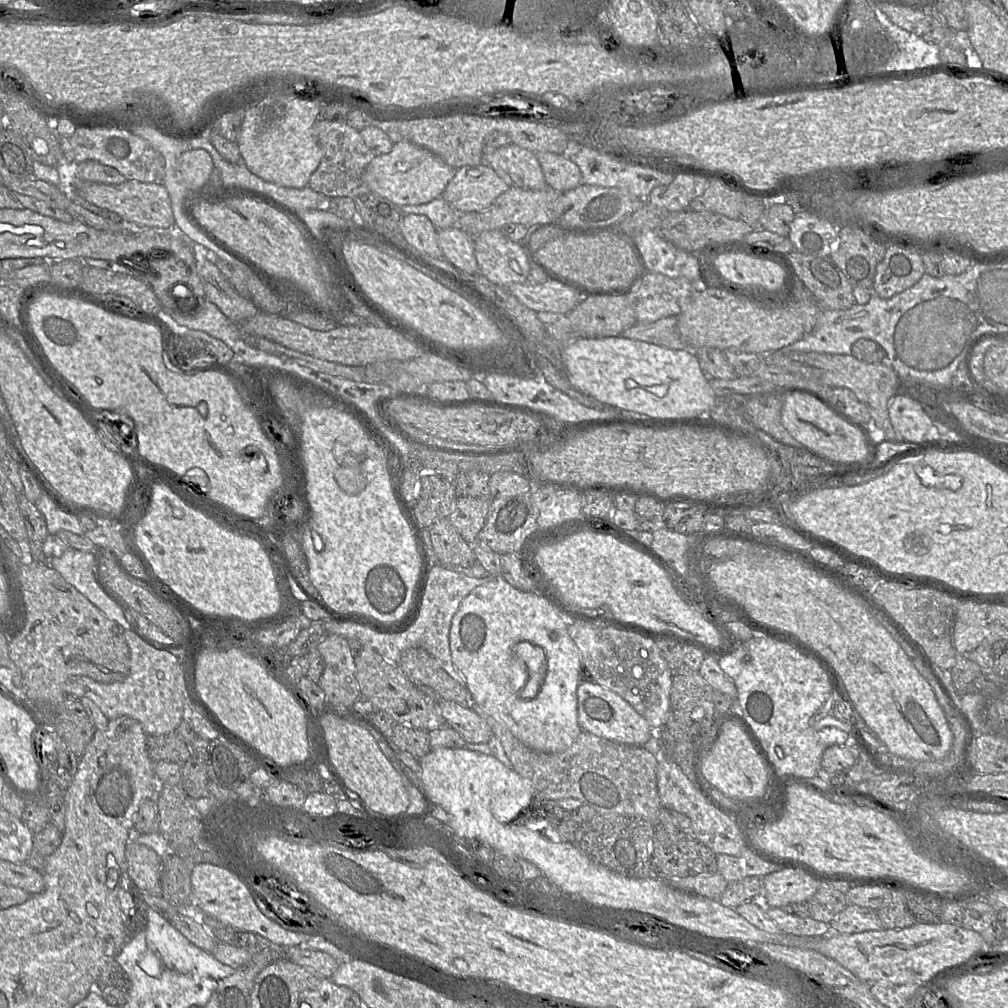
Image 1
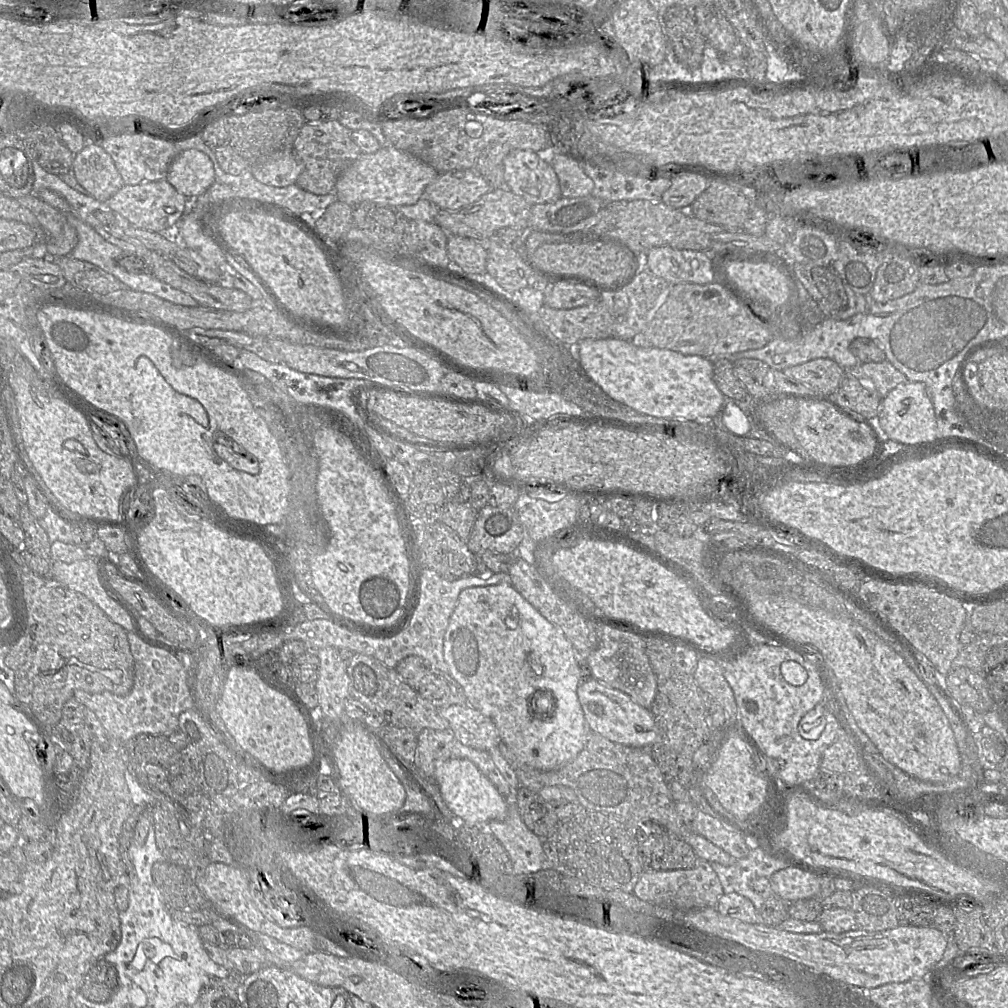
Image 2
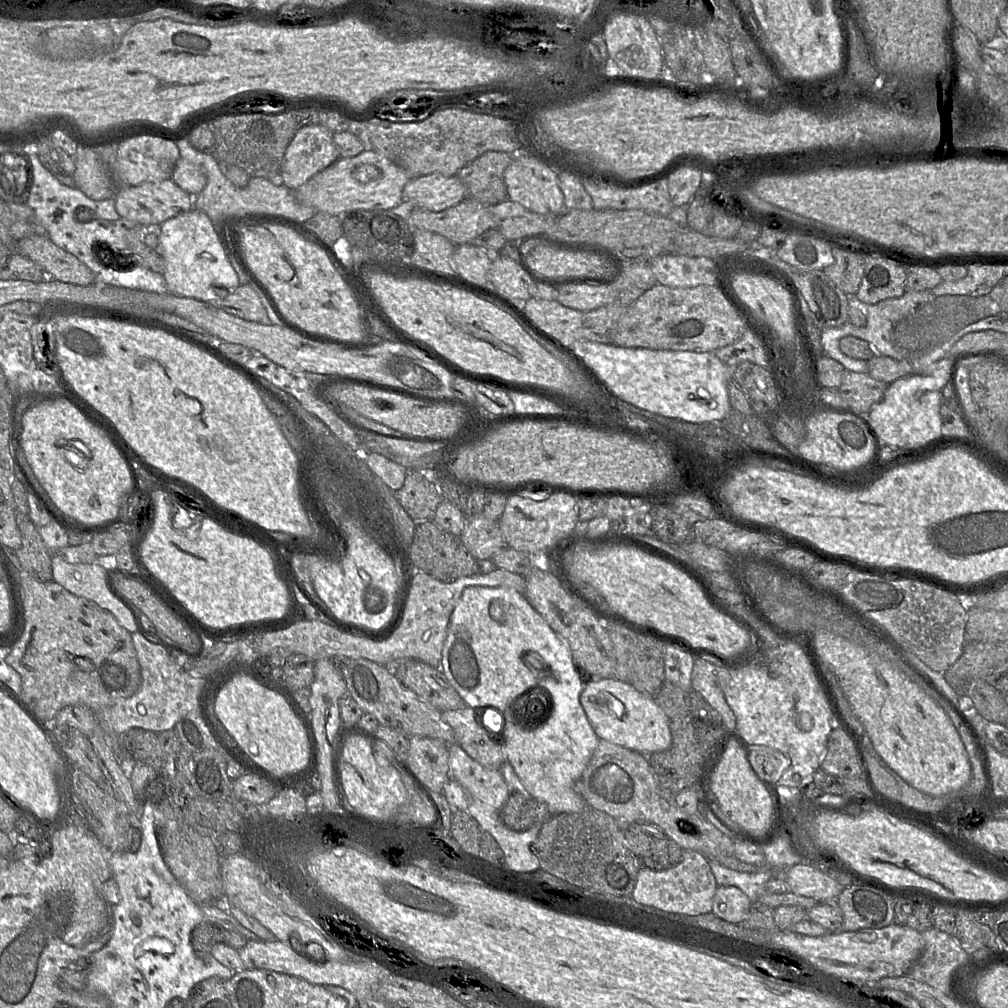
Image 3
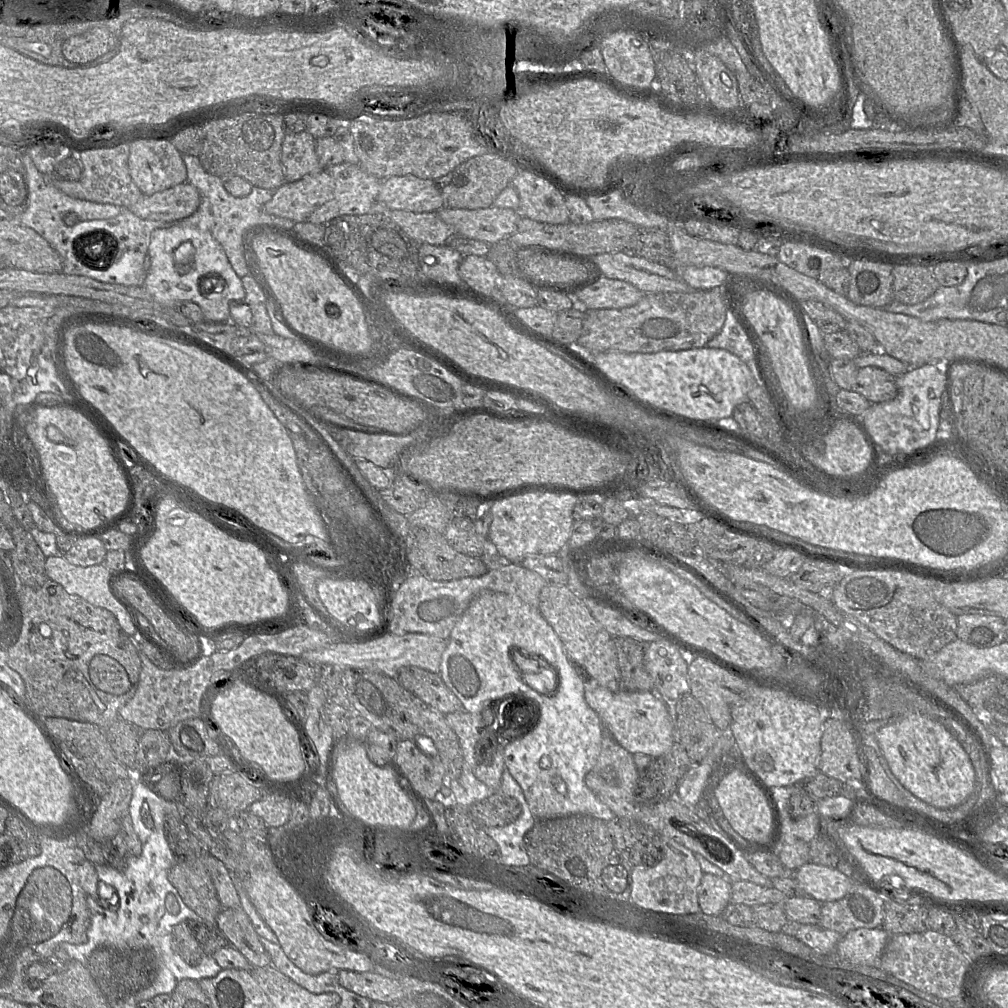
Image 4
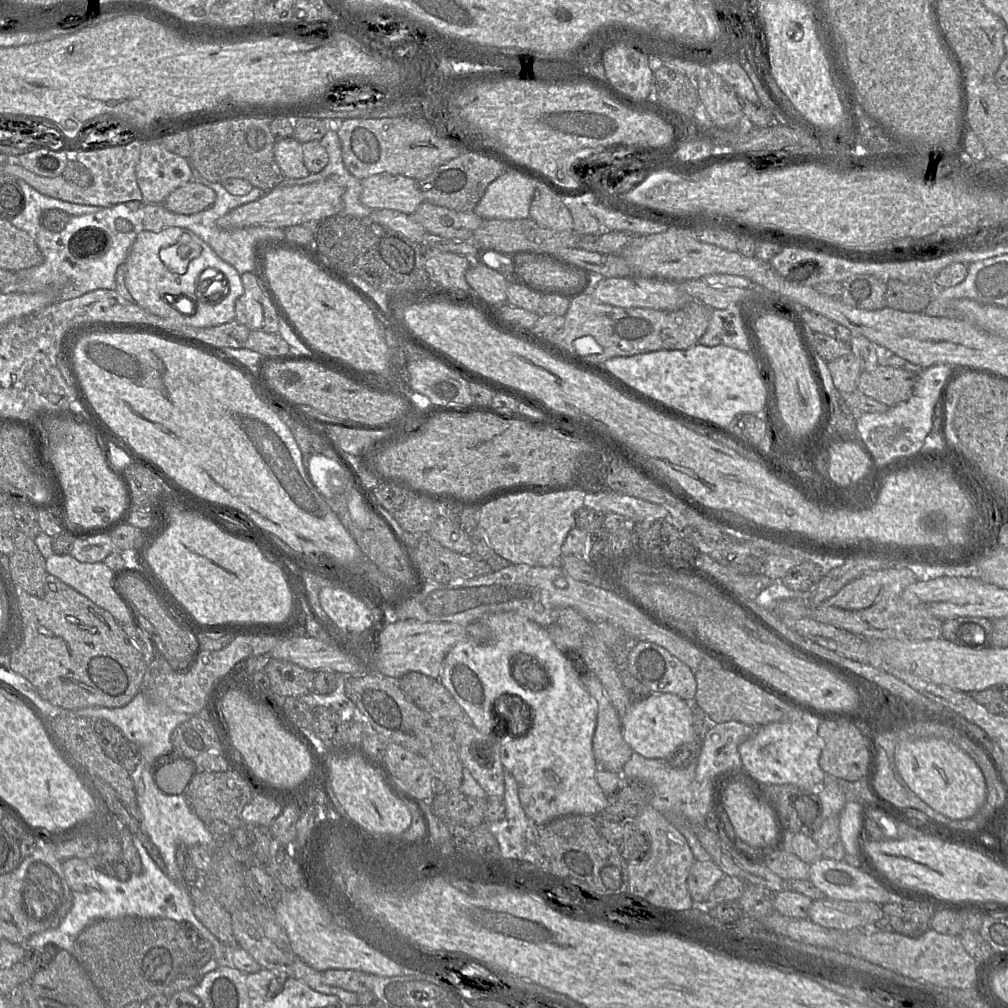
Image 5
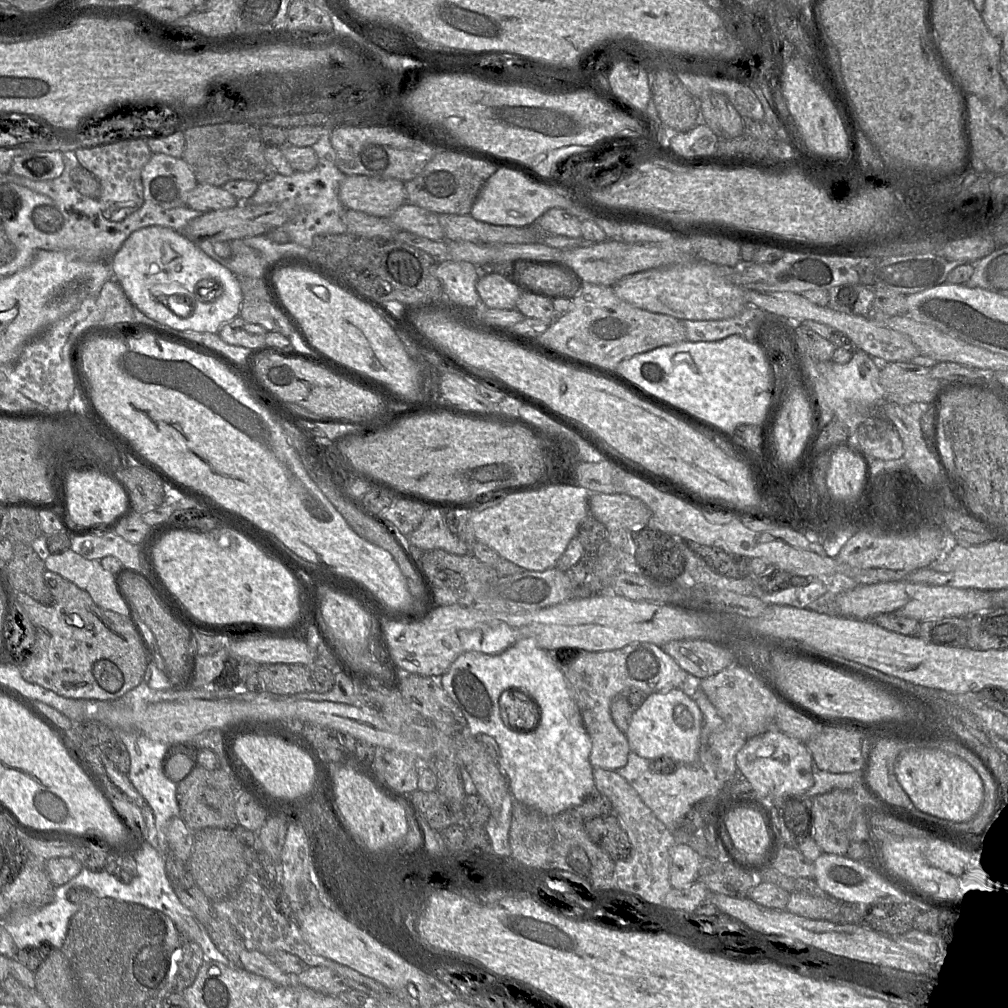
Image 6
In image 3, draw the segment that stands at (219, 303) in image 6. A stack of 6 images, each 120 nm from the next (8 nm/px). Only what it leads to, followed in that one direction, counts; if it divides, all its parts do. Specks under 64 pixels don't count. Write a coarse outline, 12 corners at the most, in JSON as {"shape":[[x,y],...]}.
{"shape":[[199,209],[159,226],[172,295],[211,301],[240,286]]}

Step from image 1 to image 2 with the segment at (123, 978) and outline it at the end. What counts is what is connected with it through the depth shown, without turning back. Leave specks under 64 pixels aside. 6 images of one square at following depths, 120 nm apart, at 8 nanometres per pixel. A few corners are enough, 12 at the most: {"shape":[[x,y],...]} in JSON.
{"shape":[[100,958],[88,970],[78,992],[107,1002],[117,991],[113,964]]}

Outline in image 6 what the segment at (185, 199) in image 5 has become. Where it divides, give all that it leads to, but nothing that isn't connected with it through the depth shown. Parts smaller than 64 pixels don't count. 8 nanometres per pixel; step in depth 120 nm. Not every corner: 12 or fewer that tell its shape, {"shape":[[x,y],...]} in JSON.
{"shape":[[198,183],[186,206],[203,213],[235,207],[222,186]]}

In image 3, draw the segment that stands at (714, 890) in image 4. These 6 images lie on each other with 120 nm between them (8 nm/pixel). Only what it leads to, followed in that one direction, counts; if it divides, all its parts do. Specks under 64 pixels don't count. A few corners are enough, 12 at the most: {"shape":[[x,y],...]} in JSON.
{"shape":[[718,886],[712,913],[742,923],[752,907],[735,886]]}

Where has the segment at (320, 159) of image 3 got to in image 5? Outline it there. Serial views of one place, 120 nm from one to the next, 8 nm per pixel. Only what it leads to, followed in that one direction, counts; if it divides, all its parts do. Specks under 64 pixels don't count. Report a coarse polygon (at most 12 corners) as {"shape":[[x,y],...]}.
{"shape":[[278,140],[274,157],[286,178],[310,174],[302,143]]}

